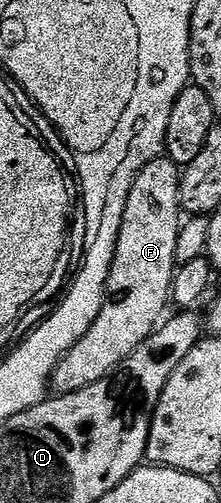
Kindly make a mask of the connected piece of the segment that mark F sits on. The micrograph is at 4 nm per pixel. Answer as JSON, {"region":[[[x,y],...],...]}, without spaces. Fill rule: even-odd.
{"region":[[[166,156],[155,158],[136,173],[126,200],[126,212],[122,212],[122,228],[98,320],[90,324],[90,332],[86,332],[74,348],[60,357],[50,383],[57,395],[82,392],[82,388],[111,374],[112,369],[142,344],[142,340],[155,332],[165,317],[164,309],[170,306],[172,297],[172,277],[178,269],[176,249],[182,225],[178,196],[181,173],[181,167],[175,166]]]}

